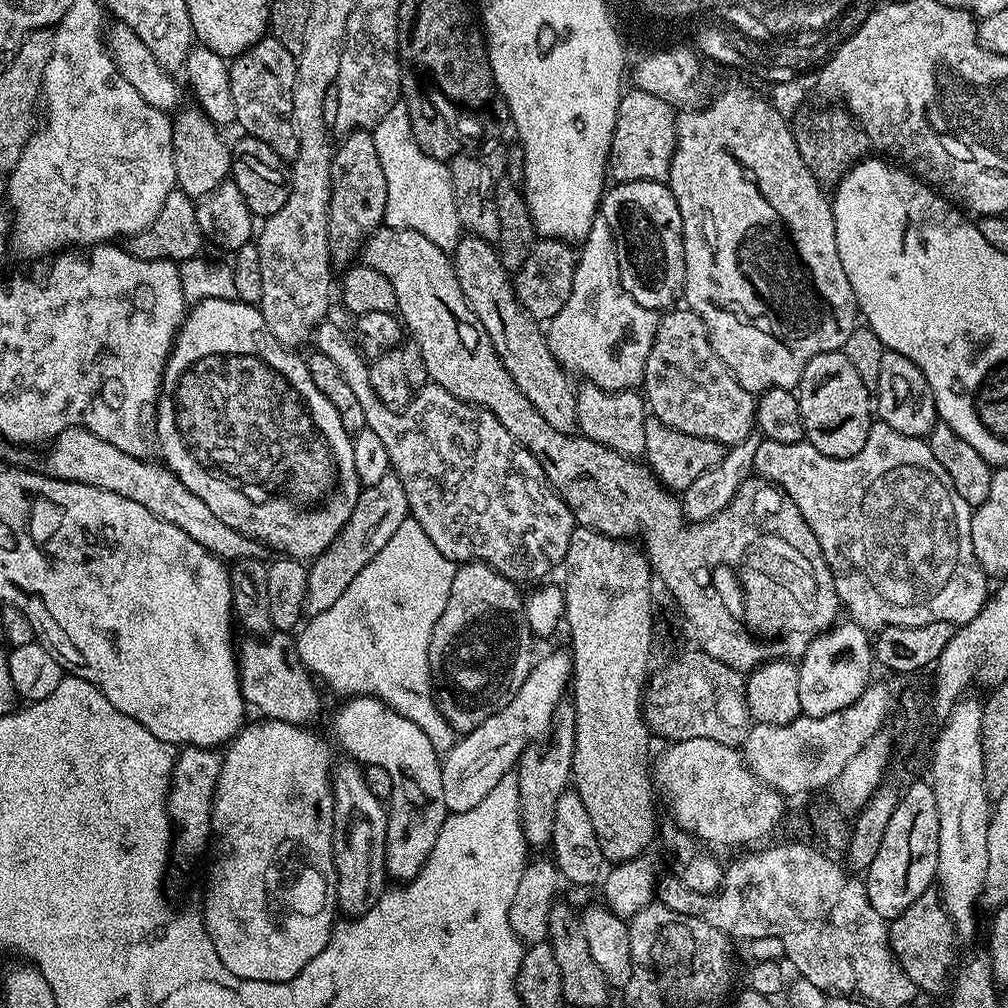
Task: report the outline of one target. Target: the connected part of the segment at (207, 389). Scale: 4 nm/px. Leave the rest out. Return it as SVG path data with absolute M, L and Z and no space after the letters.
M206 298L195 301L187 309L183 324L176 333L172 344L172 352L164 367L164 376L160 379L160 397L156 399L156 415L154 417L154 440L160 443L160 452L164 455L163 463L185 484L187 490L202 498L209 506L211 513L220 518L226 525L242 535L251 536L261 544L272 548L276 554L301 562L311 562L320 556L334 542L337 534L346 526L350 514L354 514L354 506L358 502L362 485L358 478L358 470L354 470L353 433L342 426L342 418L338 418L338 410L314 386L314 378L310 378L307 359L299 351L287 348L270 330L264 321L264 315L254 304L245 304L242 300L223 300L222 298Z

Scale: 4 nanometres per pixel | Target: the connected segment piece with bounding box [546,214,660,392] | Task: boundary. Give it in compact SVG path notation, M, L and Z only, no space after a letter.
M597 215L590 226L590 234L586 234L578 248L570 298L546 328L548 346L554 358L565 372L573 377L584 376L580 378L607 392L639 389L644 383L646 358L650 358L650 346L654 344L654 334L658 330L659 321L657 309L638 306L638 302L634 302L634 298L630 298L630 294L622 286L614 234L604 215Z

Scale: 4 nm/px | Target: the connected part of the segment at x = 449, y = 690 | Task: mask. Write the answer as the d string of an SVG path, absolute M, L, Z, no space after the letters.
M461 563L454 574L454 582L450 582L446 610L442 610L442 618L438 618L430 638L431 695L453 733L474 731L486 722L486 718L498 714L502 706L509 704L514 694L518 694L534 663L532 640L534 633L524 617L524 596L516 581L507 580L489 564Z

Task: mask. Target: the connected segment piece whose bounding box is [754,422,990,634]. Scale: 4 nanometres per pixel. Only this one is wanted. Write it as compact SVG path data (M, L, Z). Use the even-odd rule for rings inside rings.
M883 422L873 423L870 434L866 438L866 446L856 456L845 460L835 460L824 456L812 444L801 442L774 442L773 440L761 439L758 450L754 454L754 472L759 479L768 480L771 484L782 486L784 493L798 506L802 518L806 518L806 526L814 530L814 538L818 538L818 546L822 546L822 554L832 571L836 593L840 599L843 611L848 612L849 617L854 618L854 623L869 633L875 634L881 628L889 628L892 625L922 626L930 622L950 622L953 626L969 624L972 619L982 610L982 606L988 601L990 595L989 577L985 576L982 566L978 566L978 558L974 558L974 542L970 542L970 522L972 521L973 509L954 490L954 482L946 470L938 463L938 458L930 450L930 446L919 436L907 436L898 434L890 425Z

